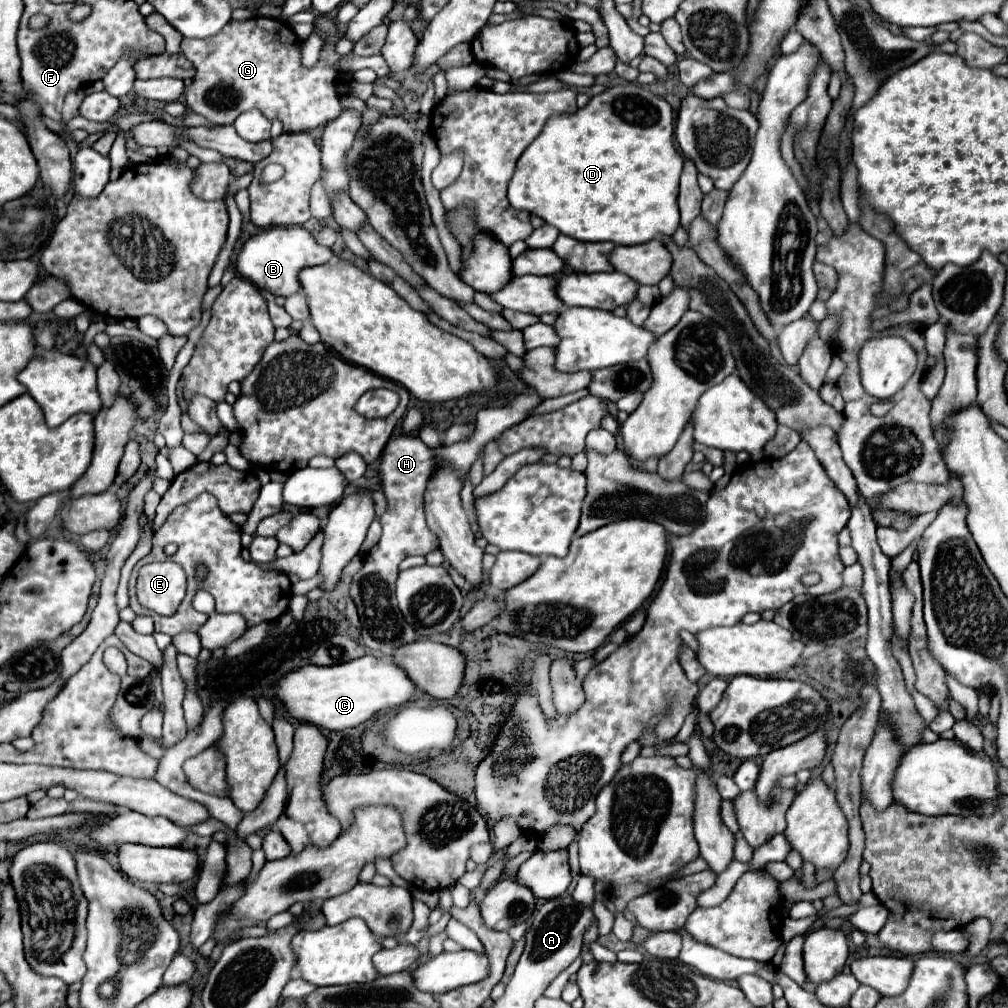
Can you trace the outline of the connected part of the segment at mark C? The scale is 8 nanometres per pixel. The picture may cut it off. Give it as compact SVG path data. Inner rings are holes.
M362 656L358 660L336 666L302 666L276 684L276 698L286 710L300 722L310 722L326 730L354 728L370 720L374 714L382 714L400 708L408 700L416 698L418 688L410 682L408 674L392 660L374 656Z

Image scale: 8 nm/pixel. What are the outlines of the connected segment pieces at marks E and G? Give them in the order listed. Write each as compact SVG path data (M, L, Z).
M154 562L140 568L138 600L142 606L170 616L186 596L186 574L174 562Z
M250 18L250 20L230 20L214 38L184 38L182 40L182 52L184 56L194 64L198 70L194 76L194 82L186 88L186 106L194 110L196 114L206 116L214 124L234 124L234 120L246 112L246 110L260 110L268 120L282 120L284 132L304 132L314 130L318 126L324 126L326 122L338 118L342 114L340 96L336 92L338 82L338 70L336 64L340 56L334 50L334 42L328 44L328 40L336 34L336 24L326 18L316 18L318 32L326 40L326 46L320 54L320 62L314 68L304 68L302 58L302 42L296 38L296 34L290 30L286 22L274 20L274 18Z

